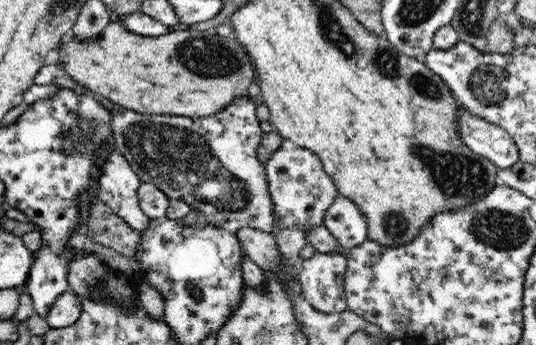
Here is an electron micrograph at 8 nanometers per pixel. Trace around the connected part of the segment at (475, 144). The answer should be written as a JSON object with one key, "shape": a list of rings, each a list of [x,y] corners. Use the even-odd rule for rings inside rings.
{"shape":[[[460,106],[457,112],[458,134],[462,142],[482,158],[487,158],[498,168],[504,170],[516,165],[519,150],[513,136],[502,128]]]}

